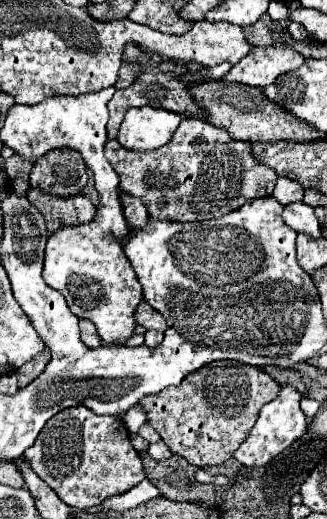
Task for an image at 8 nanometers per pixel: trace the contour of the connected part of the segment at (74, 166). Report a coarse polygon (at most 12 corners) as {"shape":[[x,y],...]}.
{"shape":[[69,147],[35,161],[29,181],[69,197],[87,185],[85,161]]}

